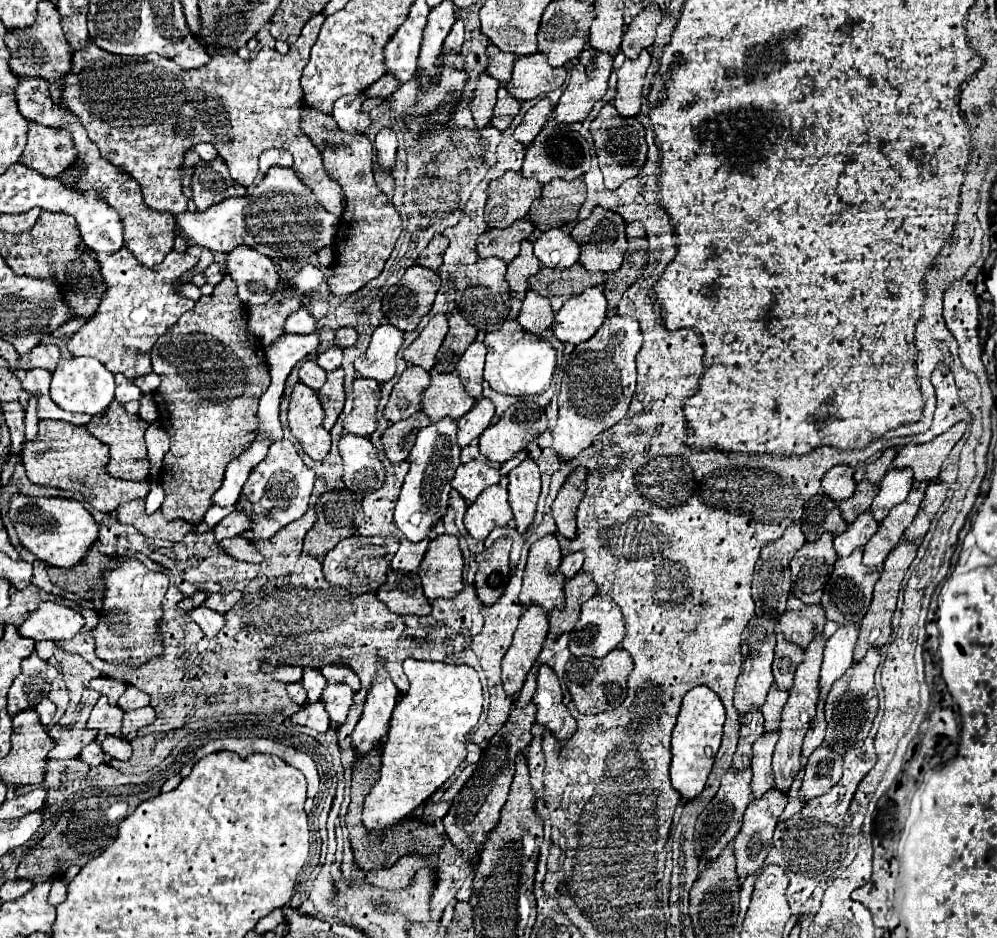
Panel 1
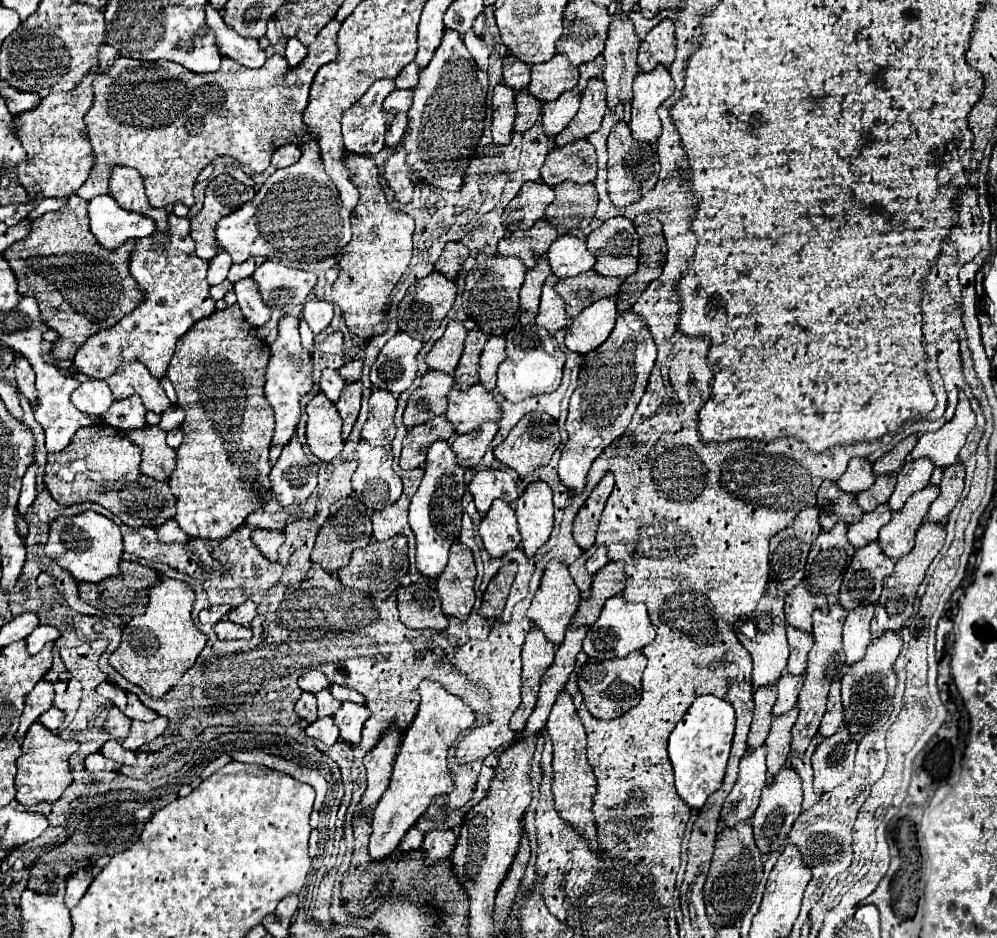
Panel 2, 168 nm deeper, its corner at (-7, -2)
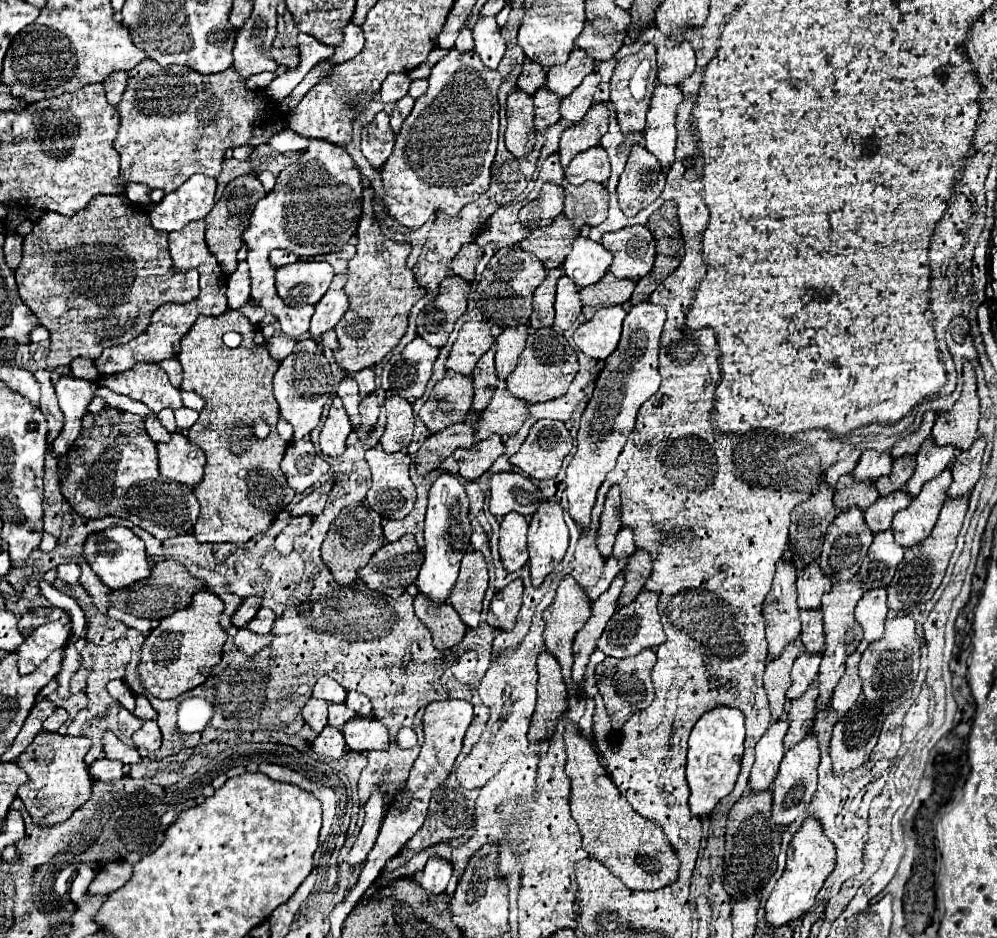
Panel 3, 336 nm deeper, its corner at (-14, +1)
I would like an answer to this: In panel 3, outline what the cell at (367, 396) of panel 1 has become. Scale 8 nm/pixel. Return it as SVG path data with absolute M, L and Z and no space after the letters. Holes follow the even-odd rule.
M388 397L384 401L384 407L388 411L388 421L380 445L386 453L404 451L412 443L414 433L412 405L402 397Z

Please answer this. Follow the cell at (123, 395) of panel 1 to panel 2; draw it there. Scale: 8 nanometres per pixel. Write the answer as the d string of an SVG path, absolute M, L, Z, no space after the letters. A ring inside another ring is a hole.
M129 396L129 398L117 400L101 418L109 426L121 428L121 430L147 426L147 422L145 422L145 406L139 400L139 396Z

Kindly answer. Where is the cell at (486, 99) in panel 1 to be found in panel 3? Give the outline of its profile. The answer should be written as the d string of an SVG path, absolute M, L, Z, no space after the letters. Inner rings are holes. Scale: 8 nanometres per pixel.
M518 89L508 97L506 147L514 157L526 157L534 149L534 141L534 101L528 93L522 93Z

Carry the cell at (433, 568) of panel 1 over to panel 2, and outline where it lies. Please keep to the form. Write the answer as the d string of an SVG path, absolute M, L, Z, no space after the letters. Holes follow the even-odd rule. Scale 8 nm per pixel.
M455 542L449 550L449 562L437 578L437 592L441 598L441 610L447 616L465 620L475 602L475 564L473 552L463 544Z

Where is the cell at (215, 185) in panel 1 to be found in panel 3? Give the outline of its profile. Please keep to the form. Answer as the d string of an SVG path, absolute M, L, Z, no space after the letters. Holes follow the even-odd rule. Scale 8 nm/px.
M248 173L242 177L236 177L234 181L230 181L220 197L220 201L214 205L214 209L206 215L206 245L210 249L210 253L218 259L222 271L226 275L232 275L238 267L238 259L236 253L238 249L244 245L242 241L242 233L244 229L250 225L250 217L252 211L256 207L256 203L266 197L266 191L260 183L260 179L256 177L256 173Z

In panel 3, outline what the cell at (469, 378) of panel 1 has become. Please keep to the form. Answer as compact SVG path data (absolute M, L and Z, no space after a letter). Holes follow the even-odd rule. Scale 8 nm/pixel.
M526 325L504 329L498 335L498 339L496 339L496 373L498 373L498 379L504 381L514 371L518 357L524 351L526 337L528 337Z

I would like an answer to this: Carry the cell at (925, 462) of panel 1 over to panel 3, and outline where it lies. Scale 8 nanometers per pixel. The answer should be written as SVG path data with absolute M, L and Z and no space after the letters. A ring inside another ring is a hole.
M964 363L964 389L960 399L948 409L940 411L932 427L934 443L956 445L956 449L968 449L976 439L980 419L980 403L976 395L976 375L970 363Z

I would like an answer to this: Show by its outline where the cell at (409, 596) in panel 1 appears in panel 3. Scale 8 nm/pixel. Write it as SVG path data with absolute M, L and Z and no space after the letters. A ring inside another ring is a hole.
M416 595L414 599L414 611L420 617L420 621L430 629L432 643L438 651L446 651L454 645L458 645L466 635L466 625L454 611L450 603L446 605L430 605L426 597Z

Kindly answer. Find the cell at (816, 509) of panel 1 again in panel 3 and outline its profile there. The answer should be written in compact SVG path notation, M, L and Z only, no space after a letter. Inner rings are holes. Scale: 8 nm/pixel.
M842 475L836 483L836 493L834 493L834 505L840 511L846 511L854 505L860 509L868 509L876 499L878 491L872 481L854 481L852 475Z

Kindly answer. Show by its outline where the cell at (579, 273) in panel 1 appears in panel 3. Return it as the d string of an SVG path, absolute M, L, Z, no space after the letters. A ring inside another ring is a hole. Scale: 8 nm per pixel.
M610 271L598 285L590 285L586 289L580 289L580 299L584 303L582 315L586 319L592 319L594 313L602 307L612 307L612 305L622 305L630 299L636 283L630 279L618 279Z

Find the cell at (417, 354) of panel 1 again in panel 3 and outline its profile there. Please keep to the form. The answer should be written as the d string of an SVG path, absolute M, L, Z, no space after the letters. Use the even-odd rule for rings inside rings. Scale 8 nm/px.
M468 321L462 325L458 339L452 347L452 353L446 361L446 367L470 375L478 363L478 359L490 349L494 343L494 337L490 335L490 325L486 321Z

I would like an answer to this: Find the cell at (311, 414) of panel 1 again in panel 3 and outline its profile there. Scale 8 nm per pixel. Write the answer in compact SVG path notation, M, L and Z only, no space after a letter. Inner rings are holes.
M334 397L328 419L326 419L322 433L320 433L322 453L326 453L330 457L342 455L346 449L346 439L348 439L350 431L352 431L352 425L350 425L350 419L348 419L346 409L342 405L342 399Z

